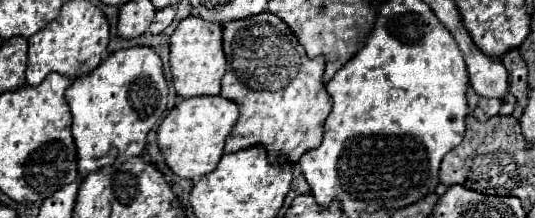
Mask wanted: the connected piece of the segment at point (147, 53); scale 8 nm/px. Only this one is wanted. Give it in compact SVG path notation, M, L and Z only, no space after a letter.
M135 45L129 49L119 49L101 61L99 67L89 73L77 75L65 91L67 103L73 113L73 139L79 151L79 175L101 169L113 163L117 157L133 157L143 153L147 133L161 119L167 109L167 79L163 75L163 61L153 47Z

